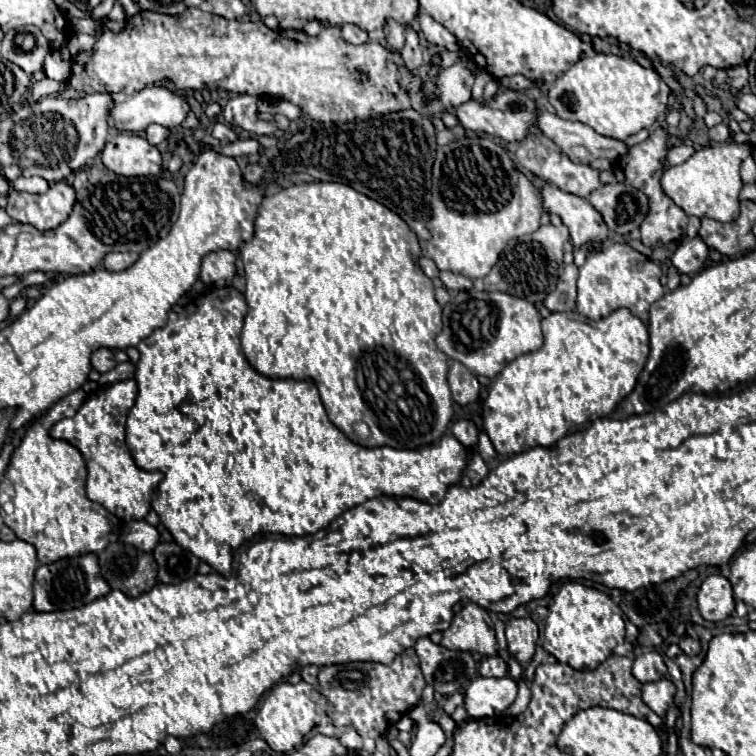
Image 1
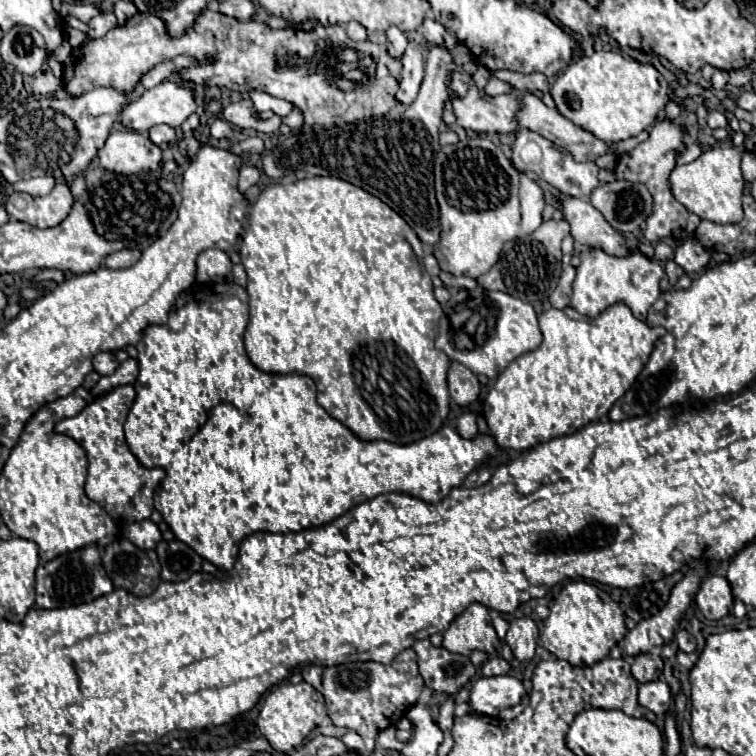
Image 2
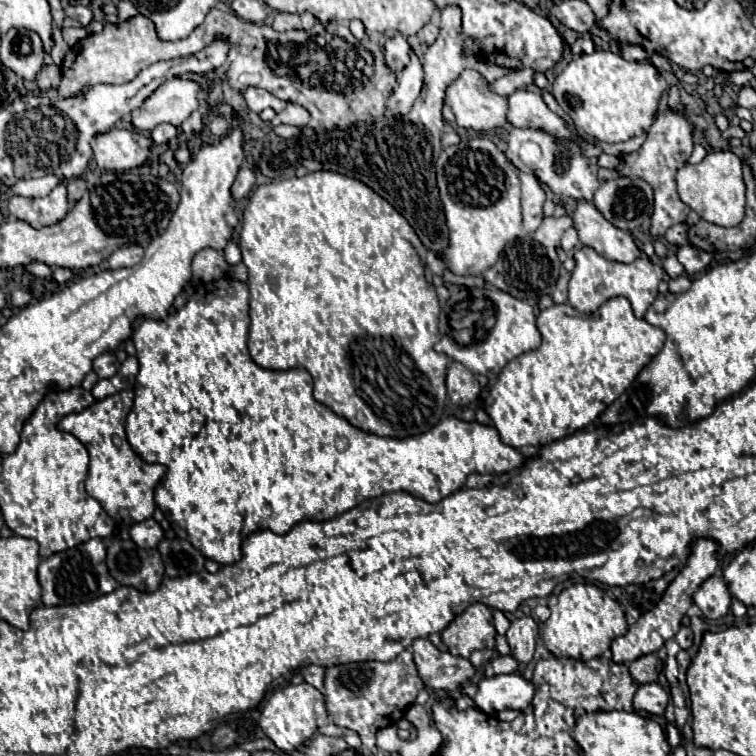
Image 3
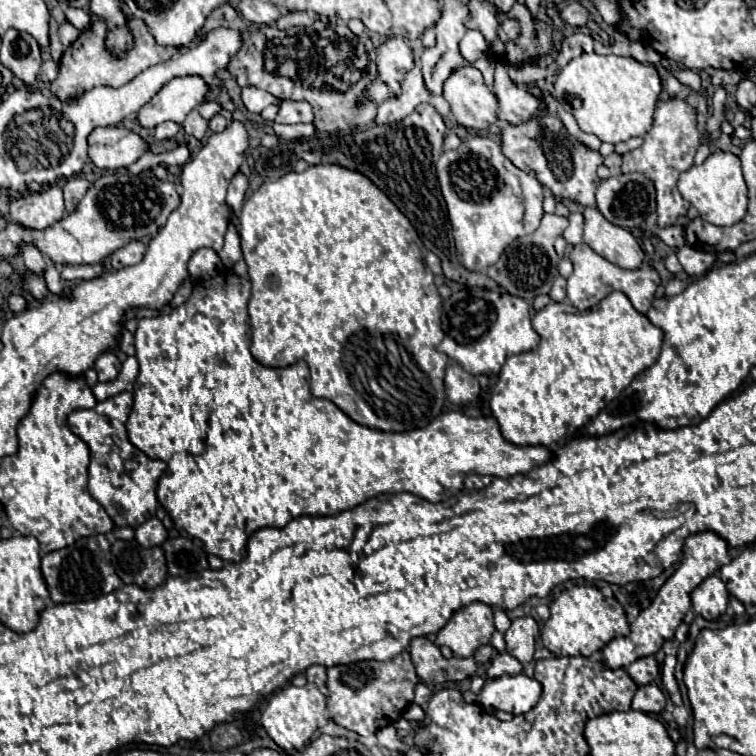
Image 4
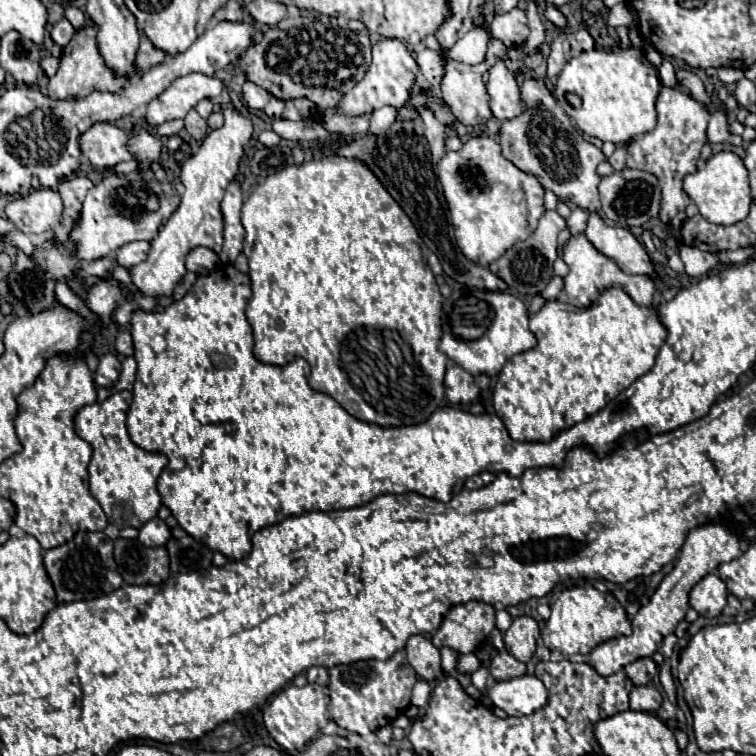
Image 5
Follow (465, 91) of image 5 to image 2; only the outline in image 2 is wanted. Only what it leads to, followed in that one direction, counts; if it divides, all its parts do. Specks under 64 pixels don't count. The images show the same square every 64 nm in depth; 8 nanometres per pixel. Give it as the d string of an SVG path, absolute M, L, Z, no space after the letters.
M472 84L462 98L452 96L452 106L458 126L466 130L474 130L478 134L480 132L510 134L518 130L518 124L514 122L518 104L510 96L488 98L484 90Z

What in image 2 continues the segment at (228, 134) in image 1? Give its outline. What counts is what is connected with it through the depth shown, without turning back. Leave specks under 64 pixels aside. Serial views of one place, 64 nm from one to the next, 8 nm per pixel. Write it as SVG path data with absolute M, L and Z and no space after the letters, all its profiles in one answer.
M214 118L214 122L210 124L210 134L214 136L214 138L232 138L232 126L226 122L226 120L222 120L222 118Z

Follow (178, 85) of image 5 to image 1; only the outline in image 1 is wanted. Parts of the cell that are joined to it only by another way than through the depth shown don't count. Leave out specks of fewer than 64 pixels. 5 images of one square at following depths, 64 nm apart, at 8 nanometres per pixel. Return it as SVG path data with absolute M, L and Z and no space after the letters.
M150 86L150 88L140 90L132 98L128 98L128 100L124 100L120 104L114 104L110 114L112 114L112 124L118 130L144 134L144 130L150 124L160 124L160 126L166 126L166 128L180 126L184 122L186 114L188 114L188 110L190 110L190 104L188 104L184 94L176 94L176 92L172 92L170 88L164 88L164 86Z

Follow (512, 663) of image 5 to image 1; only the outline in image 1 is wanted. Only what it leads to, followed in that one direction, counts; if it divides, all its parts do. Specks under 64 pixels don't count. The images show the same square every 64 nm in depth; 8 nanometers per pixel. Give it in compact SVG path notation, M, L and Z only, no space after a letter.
M488 656L480 662L480 674L482 676L506 676L508 664L500 656Z

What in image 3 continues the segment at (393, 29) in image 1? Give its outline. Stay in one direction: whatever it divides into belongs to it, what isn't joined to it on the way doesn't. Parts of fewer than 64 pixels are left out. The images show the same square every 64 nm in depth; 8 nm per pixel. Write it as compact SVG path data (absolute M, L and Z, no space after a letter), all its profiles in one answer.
M394 34L384 44L384 62L392 72L404 70L410 62L410 44L402 34Z

